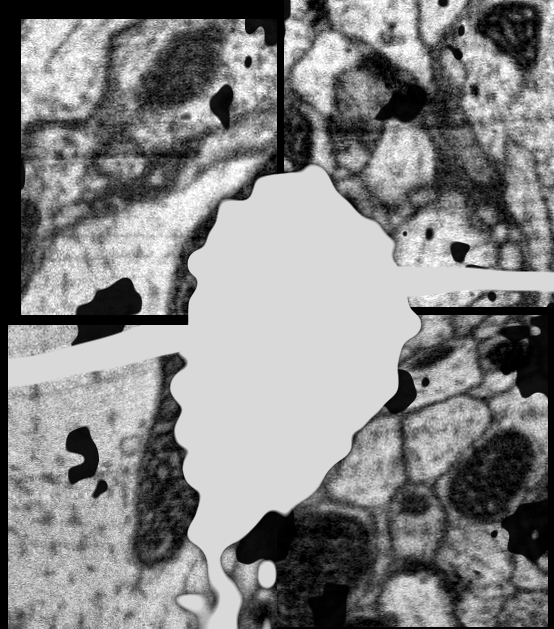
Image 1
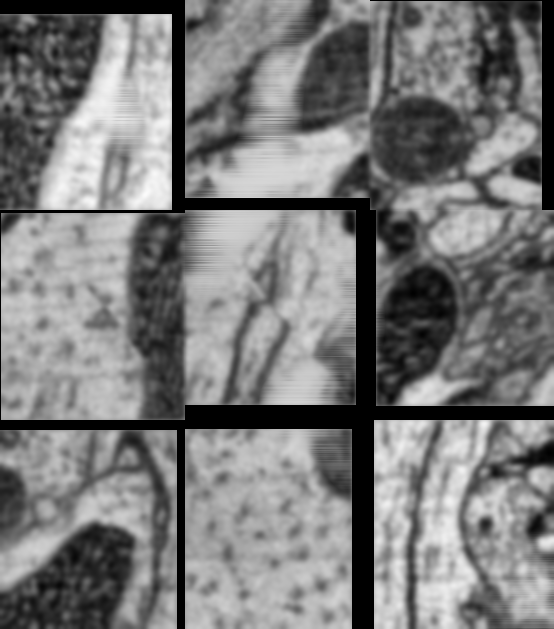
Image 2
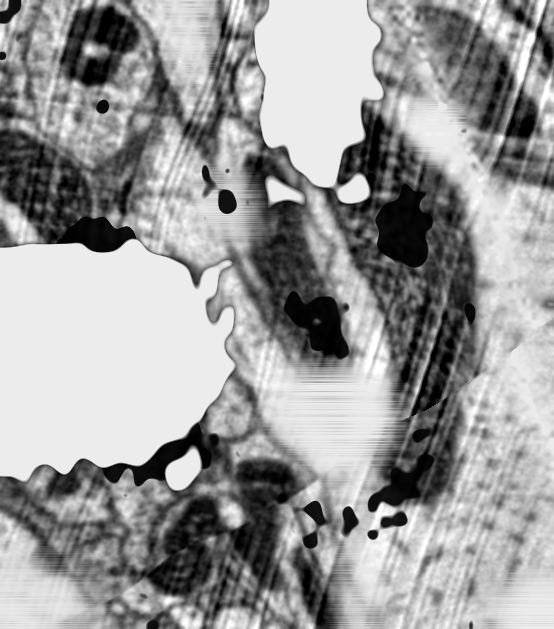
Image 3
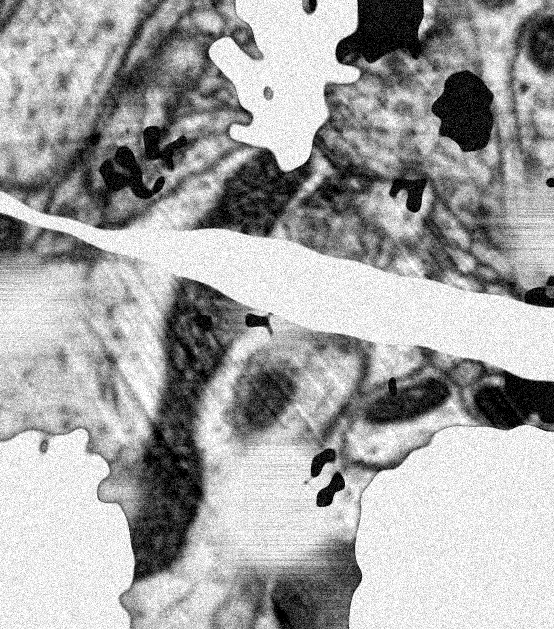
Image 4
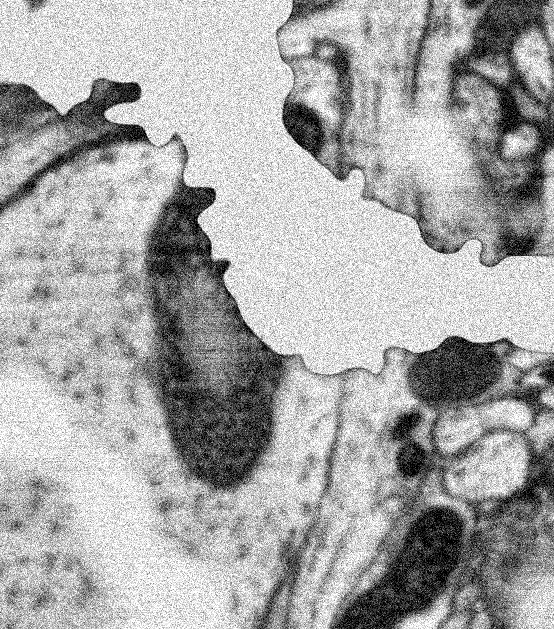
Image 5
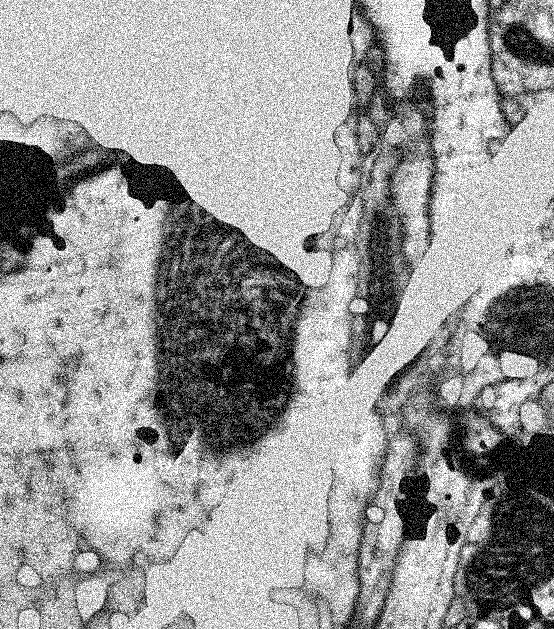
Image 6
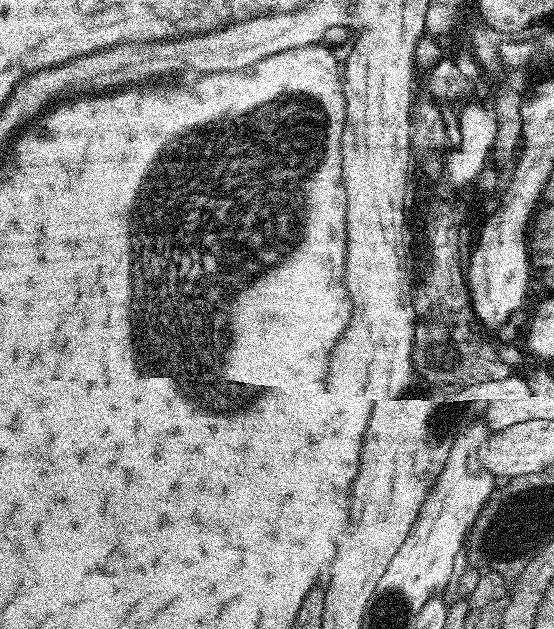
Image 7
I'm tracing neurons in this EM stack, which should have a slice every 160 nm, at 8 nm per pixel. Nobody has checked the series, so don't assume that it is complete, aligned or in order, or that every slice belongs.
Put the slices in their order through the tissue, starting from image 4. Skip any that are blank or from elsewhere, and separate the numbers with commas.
4, 1, 3, 6, 2, 5, 7

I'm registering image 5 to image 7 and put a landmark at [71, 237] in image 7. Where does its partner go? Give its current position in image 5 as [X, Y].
[78, 253]

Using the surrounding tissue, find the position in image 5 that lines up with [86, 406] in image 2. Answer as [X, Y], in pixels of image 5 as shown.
[95, 400]

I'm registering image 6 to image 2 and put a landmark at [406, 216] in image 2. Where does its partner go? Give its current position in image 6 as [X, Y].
[500, 419]

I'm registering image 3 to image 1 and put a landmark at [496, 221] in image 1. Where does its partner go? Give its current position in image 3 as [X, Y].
[133, 187]

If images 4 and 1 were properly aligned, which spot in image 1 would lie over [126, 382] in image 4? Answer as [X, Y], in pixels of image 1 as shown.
[133, 397]

